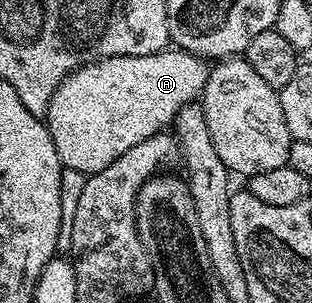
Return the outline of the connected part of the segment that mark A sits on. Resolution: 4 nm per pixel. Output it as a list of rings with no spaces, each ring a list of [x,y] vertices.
[[[166,48],[151,56],[104,58],[102,62],[88,62],[80,66],[67,75],[59,88],[55,88],[55,96],[51,96],[51,104],[43,119],[51,140],[55,140],[55,152],[59,152],[62,167],[83,172],[86,176],[98,174],[111,164],[111,160],[119,160],[127,148],[135,148],[135,144],[143,144],[143,140],[172,127],[173,119],[180,110],[196,103],[204,94],[209,72],[206,59],[176,48]]]

